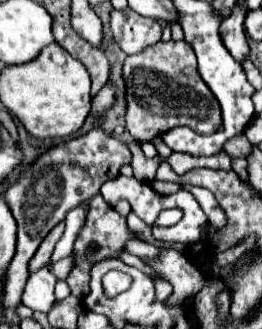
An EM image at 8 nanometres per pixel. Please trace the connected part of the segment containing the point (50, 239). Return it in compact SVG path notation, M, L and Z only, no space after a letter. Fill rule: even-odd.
M61 221L61 223L59 223L59 225L55 225L55 227L51 229L51 233L43 239L43 243L39 245L39 249L37 249L35 257L31 259L31 271L41 269L41 267L49 261L49 257L51 257L51 253L53 253L53 247L55 247L55 243L61 239L63 231L65 231L65 223Z

